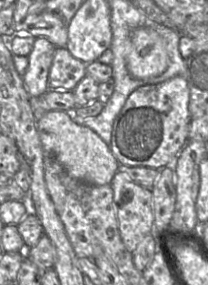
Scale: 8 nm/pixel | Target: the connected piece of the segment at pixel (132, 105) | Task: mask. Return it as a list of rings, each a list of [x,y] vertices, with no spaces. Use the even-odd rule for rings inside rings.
[[[182,76],[134,90],[113,123],[108,143],[120,167],[143,166],[160,170],[172,165],[189,141],[189,98],[189,86]]]

